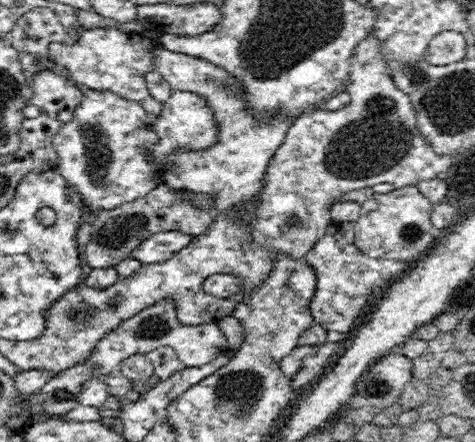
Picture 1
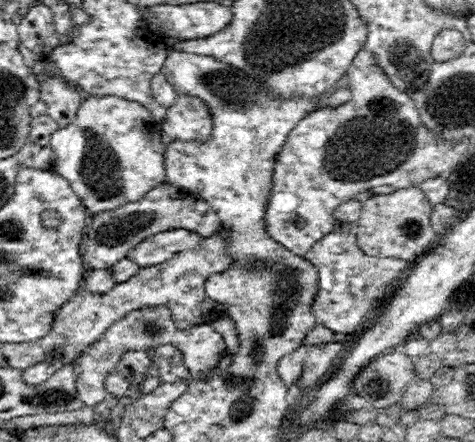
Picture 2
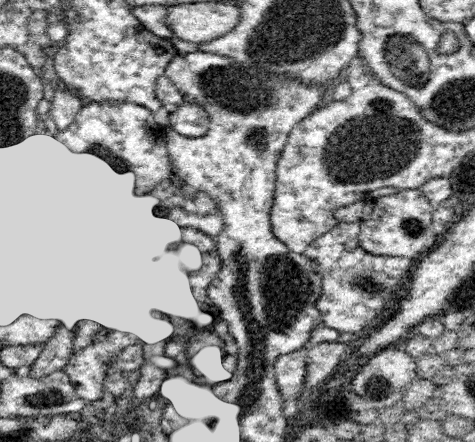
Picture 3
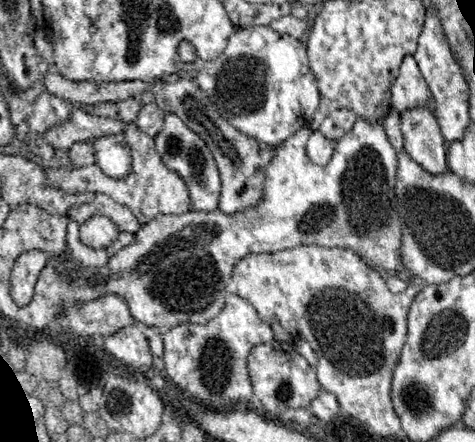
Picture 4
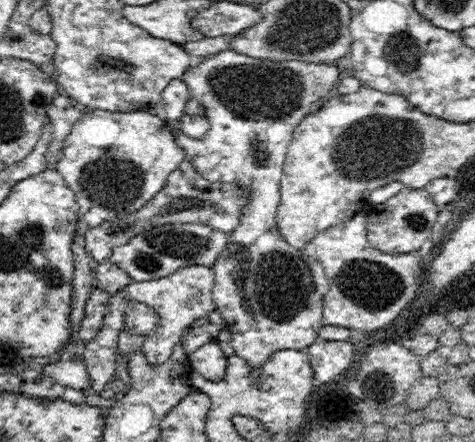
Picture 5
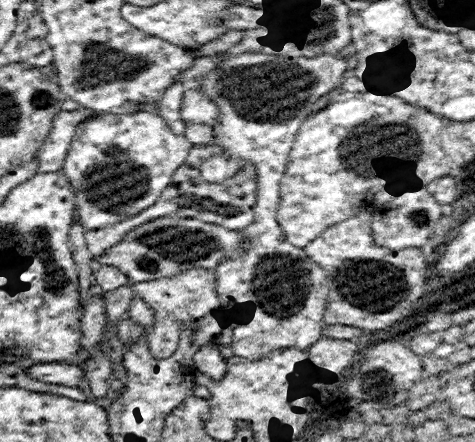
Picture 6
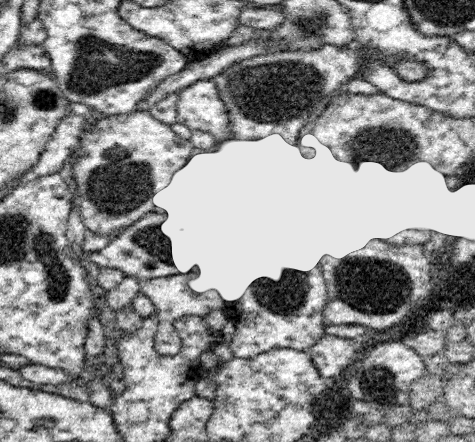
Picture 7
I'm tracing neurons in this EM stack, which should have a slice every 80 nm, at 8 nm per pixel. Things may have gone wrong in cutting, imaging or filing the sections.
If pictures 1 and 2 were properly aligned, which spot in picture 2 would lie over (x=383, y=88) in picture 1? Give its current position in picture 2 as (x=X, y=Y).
(x=383, y=88)

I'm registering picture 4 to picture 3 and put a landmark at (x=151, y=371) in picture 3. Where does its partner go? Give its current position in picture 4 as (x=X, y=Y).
(x=69, y=181)

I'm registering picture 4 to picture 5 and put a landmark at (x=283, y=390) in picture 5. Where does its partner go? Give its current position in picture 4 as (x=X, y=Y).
(x=88, y=313)

